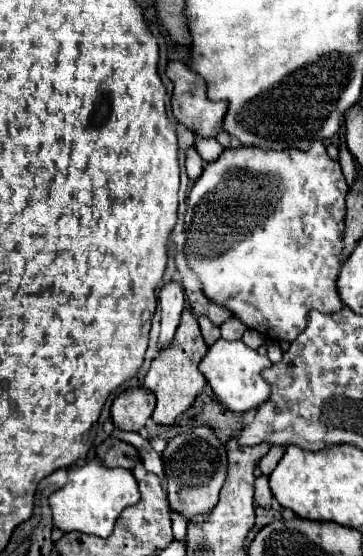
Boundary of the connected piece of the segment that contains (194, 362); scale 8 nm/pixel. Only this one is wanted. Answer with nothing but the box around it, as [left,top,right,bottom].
[144,309,208,425]

